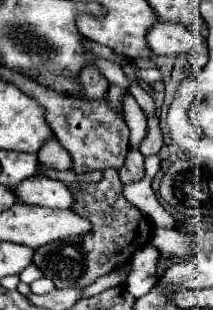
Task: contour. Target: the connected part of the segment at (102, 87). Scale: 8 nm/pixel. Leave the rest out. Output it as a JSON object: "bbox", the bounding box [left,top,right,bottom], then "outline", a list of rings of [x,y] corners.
{"bbox":[80,66,110,100],"outline":[[[86,66],[80,74],[80,84],[82,84],[82,92],[84,98],[88,100],[96,100],[96,98],[106,98],[108,86],[110,82],[102,76],[102,72],[94,66]]]}

